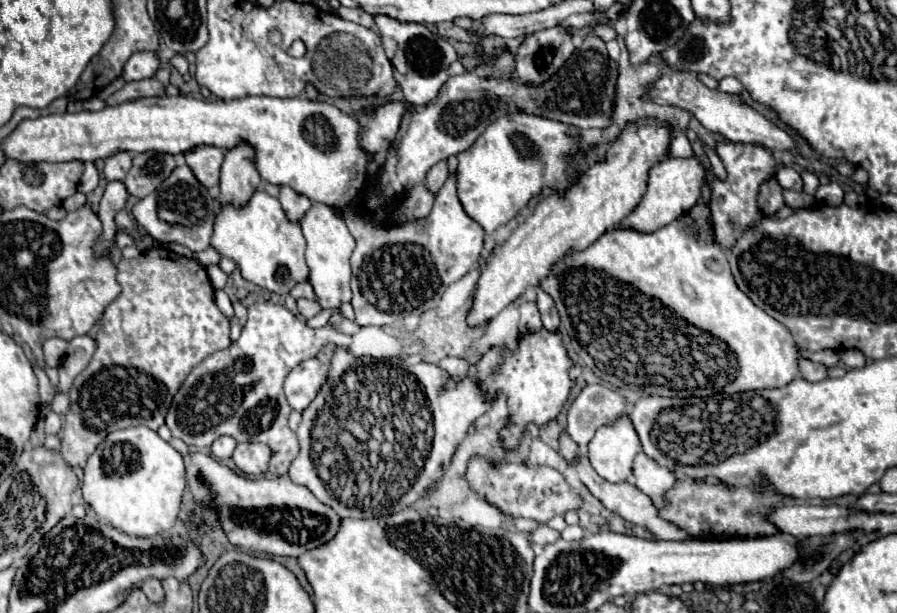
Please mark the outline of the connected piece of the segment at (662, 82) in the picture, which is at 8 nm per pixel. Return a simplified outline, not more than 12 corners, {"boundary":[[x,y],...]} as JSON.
{"boundary":[[692,73],[662,75],[644,99],[686,109],[734,143],[794,141],[734,95]]}

